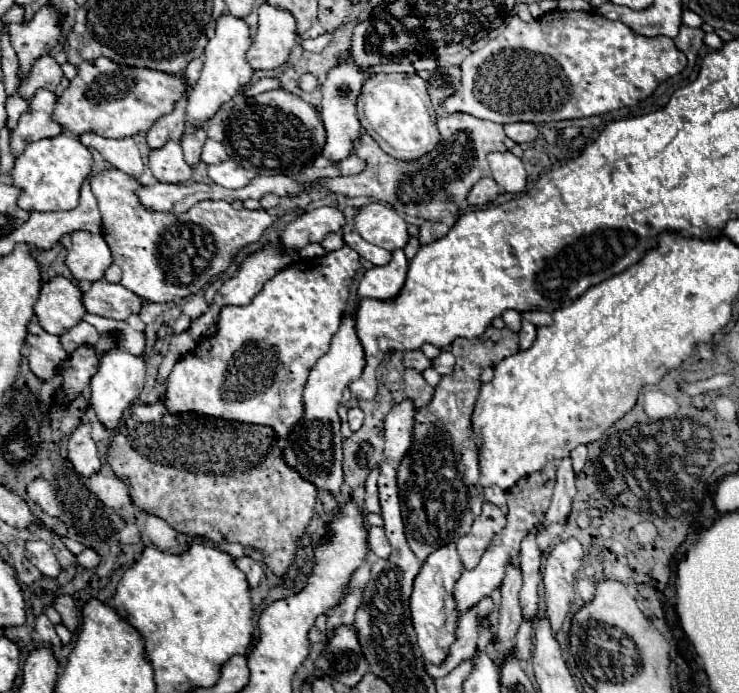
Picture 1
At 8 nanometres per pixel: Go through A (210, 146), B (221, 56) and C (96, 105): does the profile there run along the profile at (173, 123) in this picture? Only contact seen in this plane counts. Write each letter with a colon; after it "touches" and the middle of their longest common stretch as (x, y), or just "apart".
A: apart
B: touches (184, 113)
C: touches (164, 115)

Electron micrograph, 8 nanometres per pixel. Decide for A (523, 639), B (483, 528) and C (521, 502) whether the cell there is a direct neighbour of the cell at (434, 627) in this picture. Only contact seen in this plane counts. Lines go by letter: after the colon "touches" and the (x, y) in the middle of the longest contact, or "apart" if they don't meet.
A: apart
B: touches (458, 555)
C: touches (453, 592)

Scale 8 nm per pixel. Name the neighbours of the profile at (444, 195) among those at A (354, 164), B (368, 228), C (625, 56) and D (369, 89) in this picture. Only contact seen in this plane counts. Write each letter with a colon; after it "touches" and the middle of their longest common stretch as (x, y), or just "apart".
A: touches (359, 172)
B: touches (387, 205)
C: touches (475, 117)
D: touches (399, 158)

